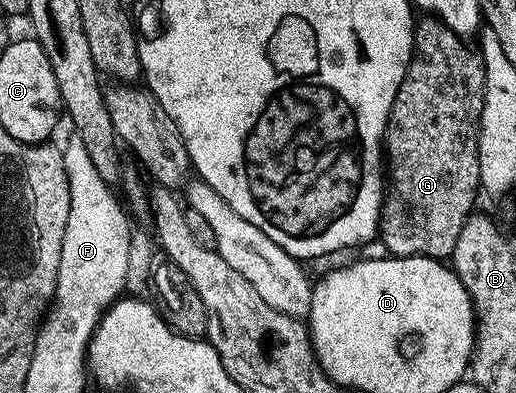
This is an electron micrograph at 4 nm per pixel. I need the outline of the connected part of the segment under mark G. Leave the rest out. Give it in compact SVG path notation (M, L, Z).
M432 16L413 27L413 55L385 125L387 185L379 242L395 258L448 259L479 195L477 133L481 127L485 63L462 35Z

